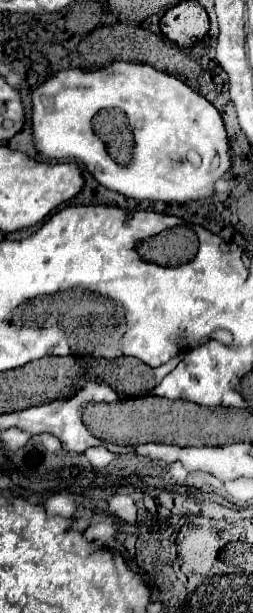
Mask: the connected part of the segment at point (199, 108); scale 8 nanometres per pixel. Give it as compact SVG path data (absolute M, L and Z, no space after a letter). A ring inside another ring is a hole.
M118 61L96 71L82 71L82 69L58 71L54 77L50 77L44 85L40 85L32 93L32 105L34 105L32 131L38 153L44 155L46 159L82 163L96 177L100 185L118 191L124 197L152 199L166 203L186 203L186 201L206 199L214 195L214 181L222 179L232 167L230 141L218 109L202 95L198 95L194 89L190 89L186 83L182 83L178 77L158 71L150 65ZM106 107L118 107L126 111L130 119L130 127L136 139L132 165L126 167L118 165L108 155L104 141L92 131L92 117Z

